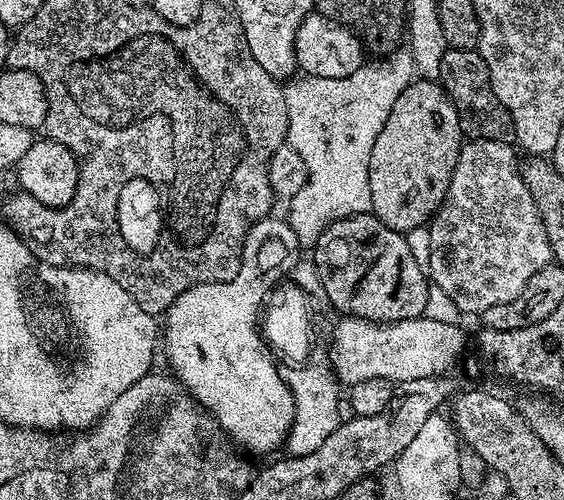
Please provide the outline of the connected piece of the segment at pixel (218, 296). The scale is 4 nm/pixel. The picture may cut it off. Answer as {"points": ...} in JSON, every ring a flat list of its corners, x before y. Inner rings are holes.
{"points":[[272,219,259,220,249,230,244,253,240,256,240,269,230,282,196,284,171,304,162,320,162,348,168,351,168,364,173,368,175,379,183,384,201,408,208,409,216,417,221,430,237,449,253,452,256,456,274,451,279,444,281,447,294,422,294,398,258,331,258,321,268,293,287,277,284,275,299,262,302,252,287,219]]}

